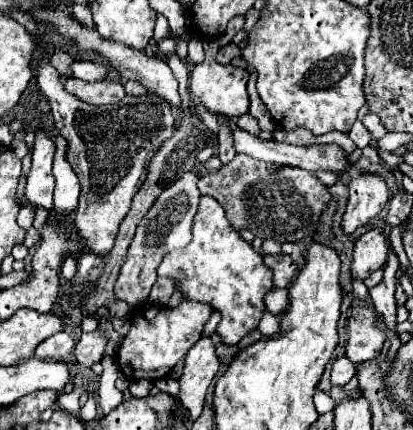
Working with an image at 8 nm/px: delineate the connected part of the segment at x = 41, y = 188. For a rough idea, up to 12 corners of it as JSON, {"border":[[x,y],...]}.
{"border":[[36,128],[26,198],[52,210],[54,142]]}

